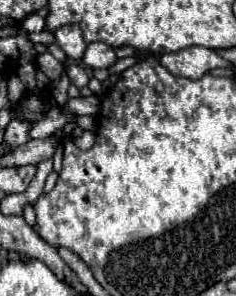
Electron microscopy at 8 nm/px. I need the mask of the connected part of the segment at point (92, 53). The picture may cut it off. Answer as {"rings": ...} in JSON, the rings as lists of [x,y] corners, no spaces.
{"rings":[[[95,41],[95,43],[87,45],[81,61],[83,65],[87,65],[91,69],[109,69],[117,61],[117,55],[111,45]]]}

